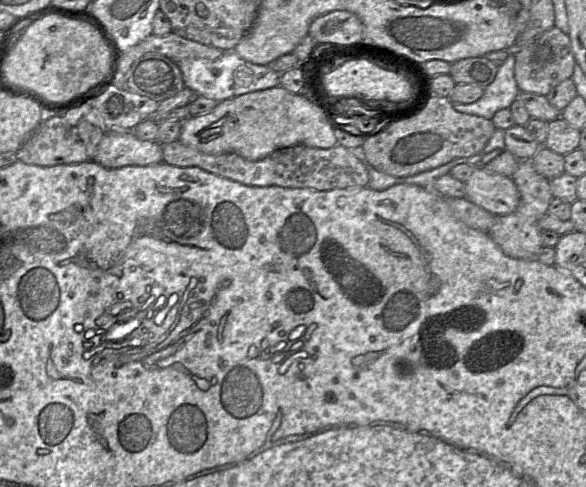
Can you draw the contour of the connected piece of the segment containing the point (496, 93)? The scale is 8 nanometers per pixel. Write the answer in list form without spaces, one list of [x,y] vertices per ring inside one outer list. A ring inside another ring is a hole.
[[[510,50],[505,62],[498,67],[494,80],[484,88],[482,97],[469,104],[452,102],[454,109],[461,113],[492,119],[497,111],[509,108],[520,92],[514,77],[514,63],[515,55]]]

